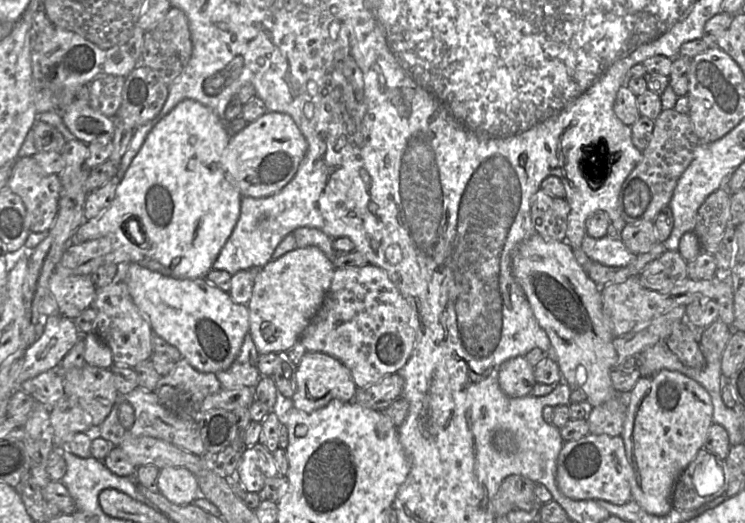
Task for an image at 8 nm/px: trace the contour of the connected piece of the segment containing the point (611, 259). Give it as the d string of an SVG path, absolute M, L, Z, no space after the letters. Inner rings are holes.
M586 235L581 248L592 261L610 267L625 267L637 256L627 249L620 236L592 238Z

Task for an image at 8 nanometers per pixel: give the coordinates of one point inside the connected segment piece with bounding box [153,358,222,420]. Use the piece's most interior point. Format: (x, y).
(181, 392)

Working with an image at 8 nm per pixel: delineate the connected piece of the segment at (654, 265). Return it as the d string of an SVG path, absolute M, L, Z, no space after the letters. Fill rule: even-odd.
M667 250L645 266L639 275L640 282L652 291L670 290L688 278L687 263L678 251Z

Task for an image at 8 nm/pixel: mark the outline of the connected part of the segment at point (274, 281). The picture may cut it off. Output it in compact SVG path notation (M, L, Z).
M316 246L296 247L262 267L254 281L249 309L249 333L259 354L287 352L321 308L330 288L334 265Z

